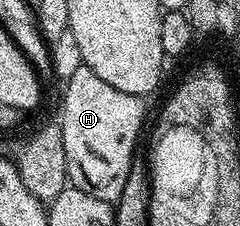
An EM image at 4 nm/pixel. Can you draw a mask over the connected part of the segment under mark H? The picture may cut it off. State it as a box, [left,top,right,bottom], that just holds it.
[58,66,144,202]

